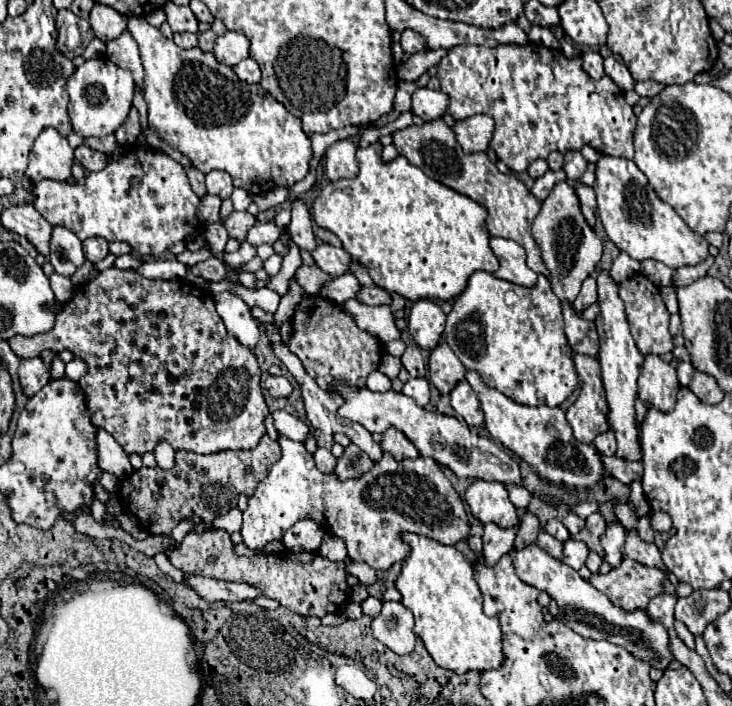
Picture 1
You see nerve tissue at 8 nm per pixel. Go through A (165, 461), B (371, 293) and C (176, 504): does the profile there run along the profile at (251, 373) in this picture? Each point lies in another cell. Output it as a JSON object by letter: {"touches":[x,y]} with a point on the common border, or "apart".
{"A":{"touches":[167,442]},"B":"apart","C":{"touches":[221,451]}}

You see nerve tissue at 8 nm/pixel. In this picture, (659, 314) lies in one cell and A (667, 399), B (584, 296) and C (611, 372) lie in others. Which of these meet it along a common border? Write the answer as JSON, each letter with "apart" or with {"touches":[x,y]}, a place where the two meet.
{"A":{"touches":[653,354]},"B":"apart","C":{"touches":[628,322]}}

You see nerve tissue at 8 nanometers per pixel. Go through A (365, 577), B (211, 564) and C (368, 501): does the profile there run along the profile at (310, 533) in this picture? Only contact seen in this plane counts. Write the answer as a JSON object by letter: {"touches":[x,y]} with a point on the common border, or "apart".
{"A":"apart","B":{"touches":[301,551]},"C":{"touches":[301,519]}}

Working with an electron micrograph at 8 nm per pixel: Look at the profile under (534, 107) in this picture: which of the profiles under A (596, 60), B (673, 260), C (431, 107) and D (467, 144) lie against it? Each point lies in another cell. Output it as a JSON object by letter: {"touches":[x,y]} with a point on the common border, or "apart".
{"A":{"touches":[587,73]},"B":{"touches":[616,156]},"C":{"touches":[447,99]},"D":{"touches":[486,115]}}

